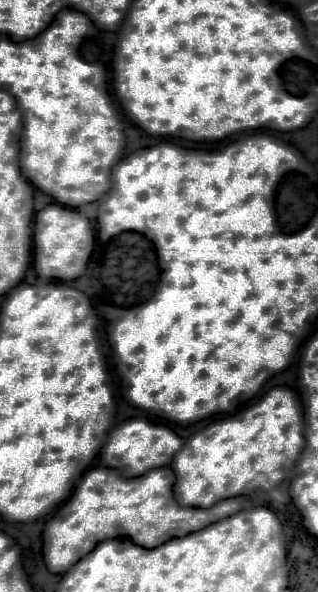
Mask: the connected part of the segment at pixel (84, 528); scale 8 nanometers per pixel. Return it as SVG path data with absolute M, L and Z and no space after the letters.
M169 466L155 468L137 478L125 478L113 468L93 468L83 474L73 496L43 528L43 562L49 572L63 574L99 542L129 538L143 548L157 548L171 538L197 532L243 508L243 498L227 498L211 508L183 508L173 498L175 474Z

